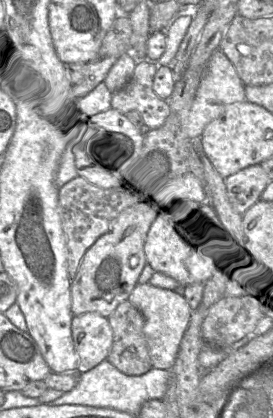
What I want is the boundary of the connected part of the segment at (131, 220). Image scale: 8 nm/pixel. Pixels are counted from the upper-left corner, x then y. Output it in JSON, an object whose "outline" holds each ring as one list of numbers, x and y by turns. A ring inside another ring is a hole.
{"outline":[[188,175,172,181,154,200,128,209,114,220,110,229,86,251,71,281,73,315,91,312,108,318,121,302,129,298,147,264,144,243,152,223,162,212,180,204,203,204,201,187]]}

